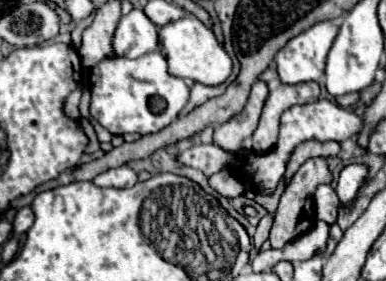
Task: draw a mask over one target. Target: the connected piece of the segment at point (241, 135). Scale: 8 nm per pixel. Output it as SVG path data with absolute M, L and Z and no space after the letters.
M257 81L251 89L251 97L249 97L249 103L245 105L245 109L237 117L215 127L213 141L227 153L237 153L247 143L247 139L251 139L253 131L257 129L267 95L269 95L267 85L263 81Z

